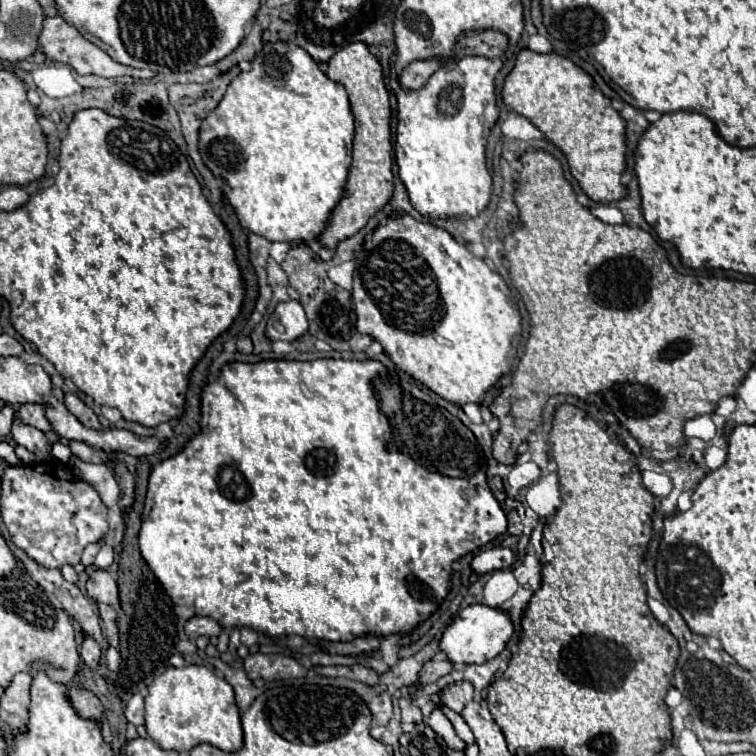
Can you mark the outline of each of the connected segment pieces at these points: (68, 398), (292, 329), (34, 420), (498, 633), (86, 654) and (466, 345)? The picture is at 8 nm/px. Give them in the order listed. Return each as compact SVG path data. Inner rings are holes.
M66 394L66 396L64 396L64 404L66 404L66 408L68 408L84 426L90 426L90 428L96 428L96 430L102 428L100 422L98 422L98 418L96 418L96 414L94 414L78 396Z
M298 300L280 302L266 326L266 334L270 340L286 340L286 342L296 340L306 330L308 330L306 314L304 314L304 308L300 306ZM274 322L278 322L280 328L276 328Z
M22 404L22 406L16 410L16 418L18 418L22 424L30 424L30 426L42 430L42 432L50 432L50 422L46 420L42 406Z
M474 604L464 608L454 618L454 622L444 630L438 646L440 646L440 652L444 652L452 664L484 664L496 658L504 650L512 632L514 628L506 612L498 608L488 608L484 604Z
M84 638L84 642L82 642L82 650L80 650L80 656L82 656L82 660L86 662L86 666L88 666L92 672L96 672L98 662L100 662L100 656L102 656L100 644L98 644L96 640L92 640L92 638Z
M400 214L396 218L390 218L386 224L380 224L374 232L370 242L366 244L366 258L360 262L358 266L358 276L354 276L354 288L352 288L352 300L354 300L354 312L356 312L356 328L362 334L372 336L374 340L378 340L384 348L384 352L390 356L390 360L396 364L398 370L410 374L414 380L422 382L424 386L428 386L432 392L436 392L438 396L442 396L448 402L454 404L466 404L466 402L480 402L482 394L486 390L490 390L500 376L510 372L512 360L516 356L516 346L520 342L520 332L522 332L522 318L516 306L516 300L508 288L508 284L504 282L504 278L494 272L482 258L474 256L466 244L456 242L444 228L438 228L430 222L418 222L414 220L410 214Z

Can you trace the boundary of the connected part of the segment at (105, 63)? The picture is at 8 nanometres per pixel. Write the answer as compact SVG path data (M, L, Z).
M56 14L56 16L46 16L46 18L44 18L44 26L42 26L42 32L40 32L40 38L38 38L38 50L40 50L42 54L46 54L46 56L48 56L50 60L54 60L54 62L70 64L80 76L88 76L88 74L96 74L96 76L104 76L104 78L132 76L132 78L142 78L142 80L148 80L148 78L154 78L154 76L156 76L152 70L136 70L136 68L122 66L122 64L114 62L104 50L100 50L96 44L88 42L88 40L78 32L78 28L74 28L70 22L66 22L60 14Z

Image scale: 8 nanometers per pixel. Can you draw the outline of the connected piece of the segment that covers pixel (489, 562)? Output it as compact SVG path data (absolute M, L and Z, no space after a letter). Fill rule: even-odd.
M488 548L472 558L470 568L478 576L482 576L500 568L508 568L512 562L514 562L514 552L510 548Z

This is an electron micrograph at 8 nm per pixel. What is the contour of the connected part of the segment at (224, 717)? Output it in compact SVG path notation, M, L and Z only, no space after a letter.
M168 666L150 684L144 702L148 736L164 750L188 752L202 742L208 742L224 752L236 752L242 748L242 726L240 712L234 704L234 690L224 678L218 678L206 666Z

